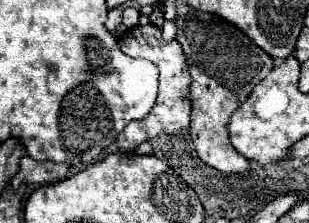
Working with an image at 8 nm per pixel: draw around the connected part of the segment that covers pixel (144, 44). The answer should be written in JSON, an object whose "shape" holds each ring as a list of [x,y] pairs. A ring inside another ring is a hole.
{"shape":[[[136,25],[136,27],[128,29],[126,33],[122,33],[118,37],[118,45],[120,45],[124,55],[148,59],[160,69],[160,87],[158,87],[158,99],[156,99],[154,107],[150,109],[150,113],[144,119],[128,123],[124,127],[124,131],[116,137],[116,147],[122,153],[132,155],[134,149],[140,143],[148,141],[148,139],[156,139],[160,135],[176,135],[180,131],[188,131],[190,129],[190,93],[188,93],[190,73],[188,73],[188,65],[186,65],[186,59],[184,59],[180,43],[178,41],[166,43],[162,39],[160,27],[156,27],[156,25],[144,25],[144,27]]]}

